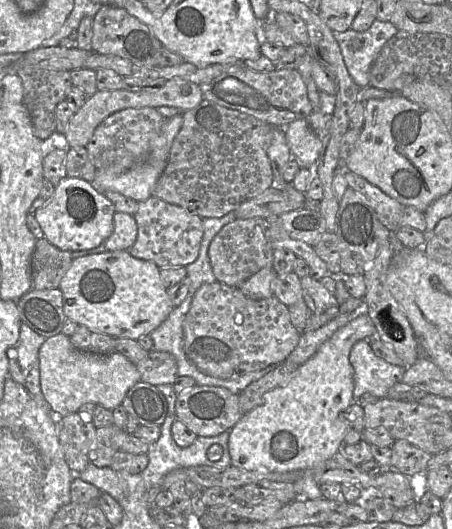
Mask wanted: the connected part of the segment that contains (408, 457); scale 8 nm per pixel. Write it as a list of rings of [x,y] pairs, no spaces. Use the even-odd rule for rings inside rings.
[[[398,439],[391,445],[391,451],[391,463],[394,470],[407,476],[420,471],[428,471],[427,466],[432,455],[421,448],[406,440]]]

